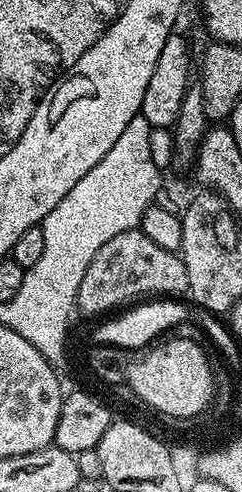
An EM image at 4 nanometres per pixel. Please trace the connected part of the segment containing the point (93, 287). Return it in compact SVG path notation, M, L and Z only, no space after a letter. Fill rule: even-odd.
M138 229L111 237L111 241L107 241L107 245L103 245L103 249L91 257L91 265L87 265L87 273L79 284L76 310L80 314L82 311L85 315L101 317L142 297L181 297L188 290L187 269L180 254L155 245L151 237Z

